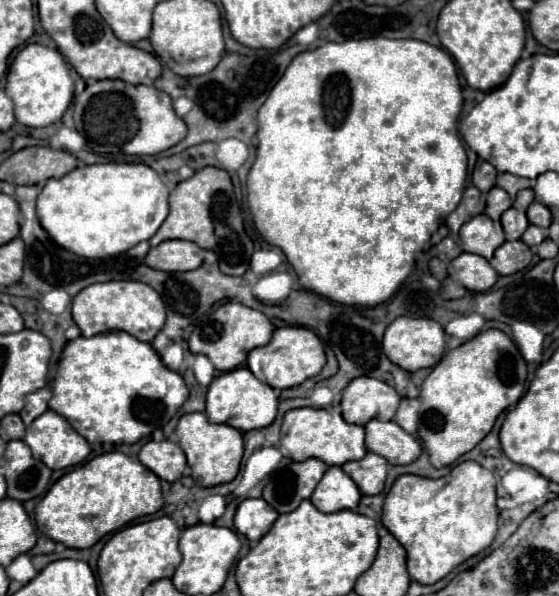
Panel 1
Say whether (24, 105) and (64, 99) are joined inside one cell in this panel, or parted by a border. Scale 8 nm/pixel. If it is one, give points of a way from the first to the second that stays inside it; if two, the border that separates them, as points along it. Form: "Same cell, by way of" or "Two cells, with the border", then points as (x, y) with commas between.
Same cell, by way of (27, 97), (45, 102), (50, 99)

